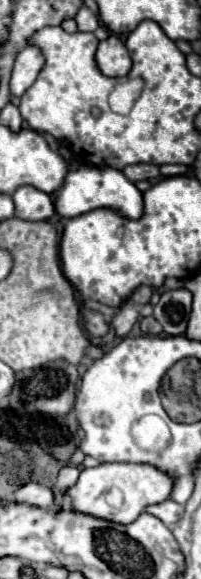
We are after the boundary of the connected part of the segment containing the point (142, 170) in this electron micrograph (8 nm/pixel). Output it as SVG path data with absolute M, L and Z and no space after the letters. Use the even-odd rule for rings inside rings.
M133 164L127 166L123 170L123 174L131 180L131 182L139 182L139 180L157 180L161 178L159 166L157 164Z

